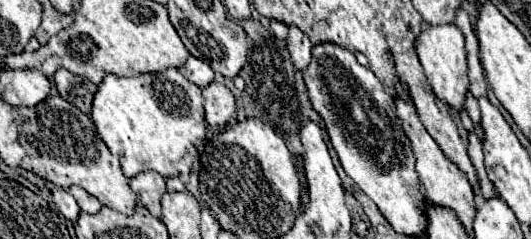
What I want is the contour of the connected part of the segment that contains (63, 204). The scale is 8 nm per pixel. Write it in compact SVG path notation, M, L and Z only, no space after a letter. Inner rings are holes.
M53 188L51 192L53 192L53 202L55 202L57 208L61 210L61 214L63 214L67 220L75 222L77 216L79 216L79 212L81 212L81 208L77 206L75 198L73 198L67 190L63 190L63 188Z

